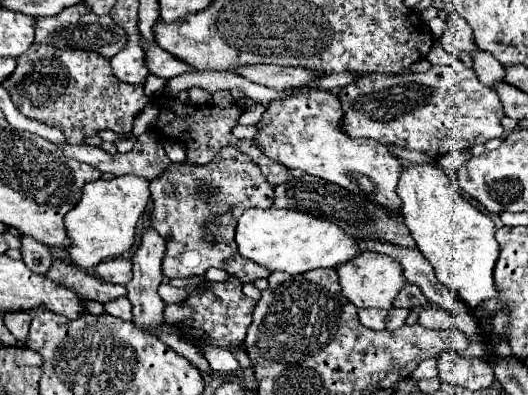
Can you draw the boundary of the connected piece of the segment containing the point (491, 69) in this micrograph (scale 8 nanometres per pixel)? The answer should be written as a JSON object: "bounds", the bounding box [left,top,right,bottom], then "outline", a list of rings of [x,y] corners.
{"bounds":[474,51,504,89],"outline":[[[476,51],[476,57],[474,59],[474,71],[476,71],[476,77],[490,89],[496,87],[496,83],[504,81],[504,67],[490,55],[490,53],[484,53],[484,51]]]}

